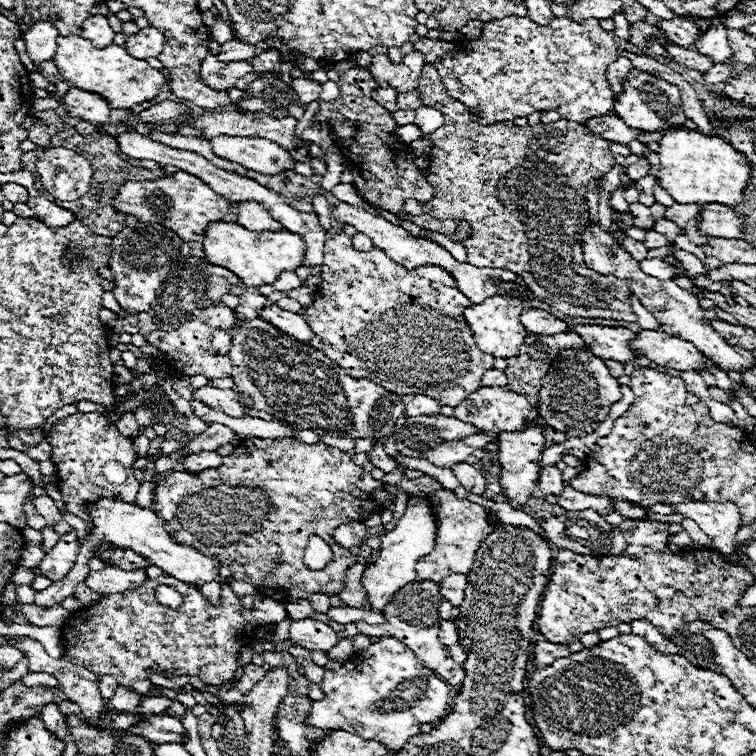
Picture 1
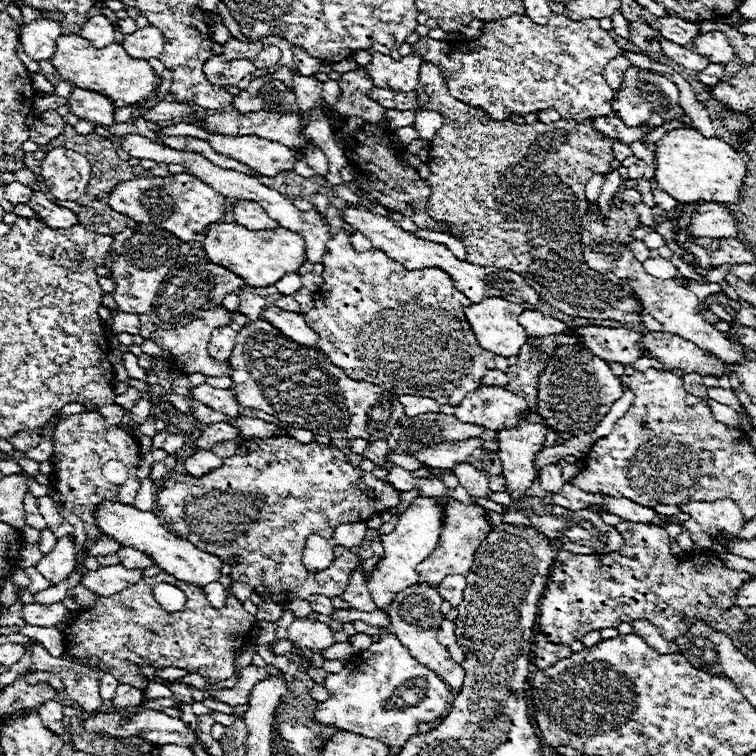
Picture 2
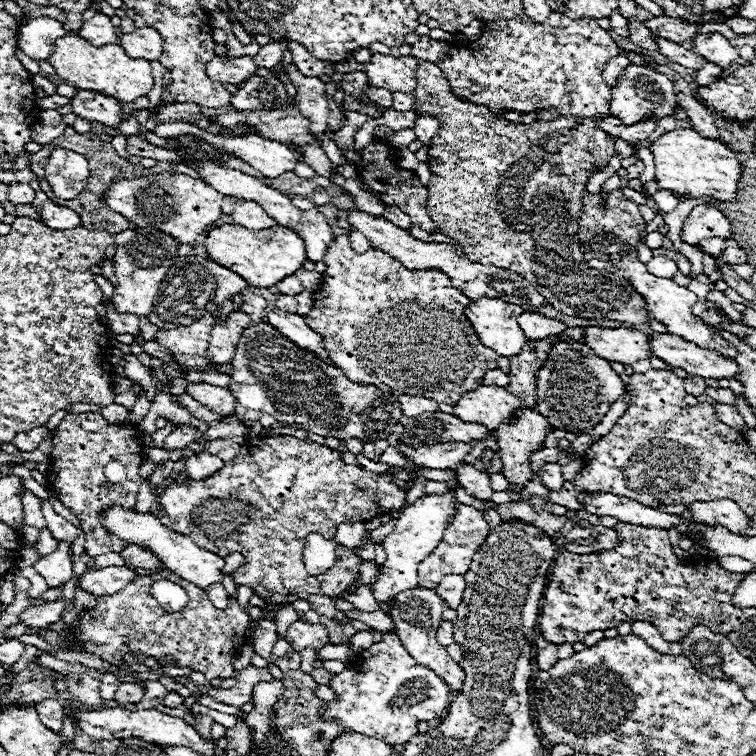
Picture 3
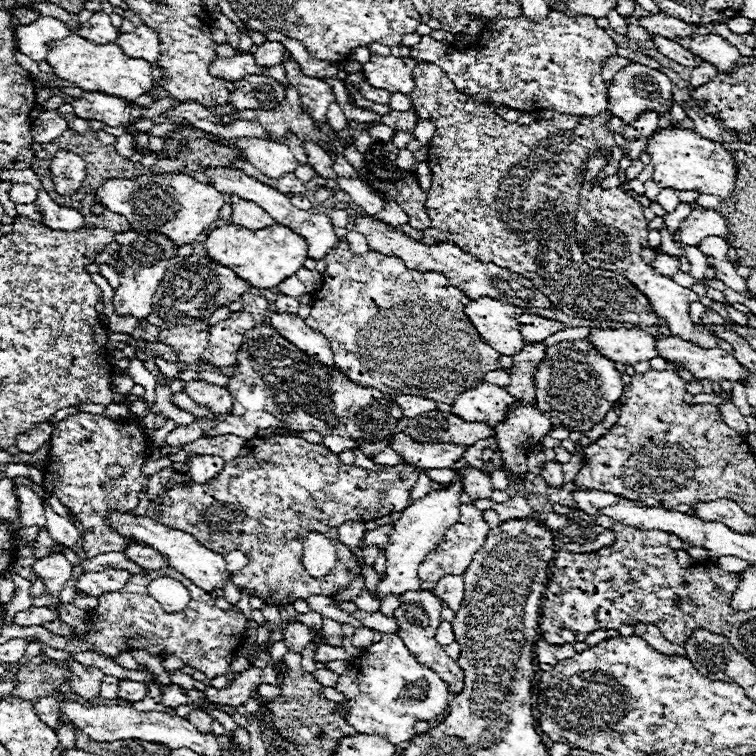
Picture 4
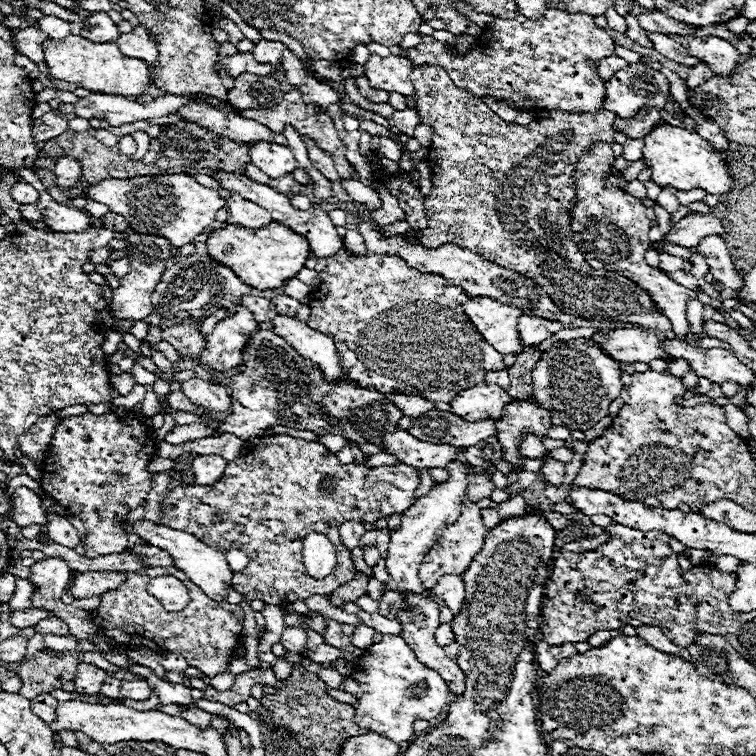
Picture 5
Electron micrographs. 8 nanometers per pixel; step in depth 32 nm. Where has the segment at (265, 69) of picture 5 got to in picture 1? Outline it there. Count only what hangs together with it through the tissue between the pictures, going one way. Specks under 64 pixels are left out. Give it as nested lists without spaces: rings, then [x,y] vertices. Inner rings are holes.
[[[208,56],[200,64],[198,74],[200,74],[200,80],[204,80],[204,84],[212,86],[214,90],[228,90],[228,88],[232,88],[236,84],[238,78],[242,78],[248,72],[254,72],[254,68],[246,60],[218,62],[216,56]]]

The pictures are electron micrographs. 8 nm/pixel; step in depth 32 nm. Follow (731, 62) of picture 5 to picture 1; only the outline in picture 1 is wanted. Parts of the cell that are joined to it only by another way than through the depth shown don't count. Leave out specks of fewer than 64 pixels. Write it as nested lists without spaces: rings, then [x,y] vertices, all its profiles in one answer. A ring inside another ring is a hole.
[[[720,18],[710,20],[710,28],[700,36],[700,40],[694,44],[700,54],[710,56],[714,62],[730,62],[732,60],[732,48],[728,46],[726,38],[726,26]]]

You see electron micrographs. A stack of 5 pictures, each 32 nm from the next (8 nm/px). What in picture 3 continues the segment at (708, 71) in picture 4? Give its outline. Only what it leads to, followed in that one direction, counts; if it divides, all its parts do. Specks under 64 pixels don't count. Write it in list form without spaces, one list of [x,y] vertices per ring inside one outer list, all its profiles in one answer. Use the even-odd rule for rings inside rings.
[[[708,62],[702,70],[694,72],[694,82],[700,84],[700,86],[708,86],[708,84],[716,82],[716,78],[720,78],[720,76],[722,76],[722,68],[712,64],[712,62]]]

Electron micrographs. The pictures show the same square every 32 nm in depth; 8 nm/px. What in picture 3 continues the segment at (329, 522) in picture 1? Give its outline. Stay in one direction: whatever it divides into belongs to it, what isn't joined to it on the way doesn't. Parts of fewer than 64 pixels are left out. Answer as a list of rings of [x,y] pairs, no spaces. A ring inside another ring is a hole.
[[[254,436],[246,438],[238,454],[232,460],[226,460],[224,466],[206,480],[178,476],[174,482],[170,482],[166,490],[158,494],[160,516],[164,516],[158,520],[170,530],[176,530],[178,534],[190,534],[190,538],[196,540],[198,546],[204,546],[204,550],[212,550],[212,554],[220,554],[222,558],[226,558],[232,552],[240,552],[246,564],[232,572],[234,582],[250,586],[254,594],[266,602],[292,604],[294,600],[306,600],[312,594],[322,594],[330,598],[340,596],[352,584],[362,564],[362,560],[354,556],[350,548],[338,544],[336,564],[320,576],[310,576],[302,564],[302,548],[308,534],[318,532],[324,538],[334,538],[334,530],[338,524],[368,522],[374,516],[382,516],[402,508],[404,500],[406,490],[398,488],[392,482],[390,470],[386,476],[366,472],[358,466],[346,464],[342,460],[342,452],[332,450],[324,444],[304,442],[294,436]]]

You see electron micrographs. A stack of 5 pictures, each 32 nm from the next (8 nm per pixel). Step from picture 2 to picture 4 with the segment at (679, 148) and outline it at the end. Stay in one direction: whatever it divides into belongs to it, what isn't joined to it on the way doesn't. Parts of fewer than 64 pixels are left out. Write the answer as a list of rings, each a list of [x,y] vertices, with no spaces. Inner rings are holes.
[[[672,128],[662,130],[654,138],[648,138],[646,150],[654,160],[654,182],[660,188],[712,194],[722,200],[732,196],[736,180],[736,160],[722,144],[702,138],[694,130]]]

